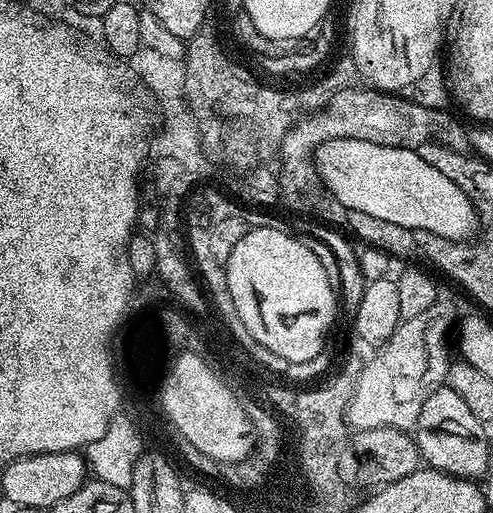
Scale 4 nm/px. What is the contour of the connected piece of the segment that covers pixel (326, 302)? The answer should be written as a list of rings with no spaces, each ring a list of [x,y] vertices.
[[[279,226],[251,228],[234,246],[224,279],[234,310],[238,310],[238,318],[242,318],[242,326],[246,326],[254,342],[266,346],[266,350],[278,354],[290,364],[304,363],[325,351],[324,339],[336,320],[336,310],[338,312],[338,292],[330,286],[330,278],[326,278],[318,258],[314,258],[303,239],[283,232]]]

